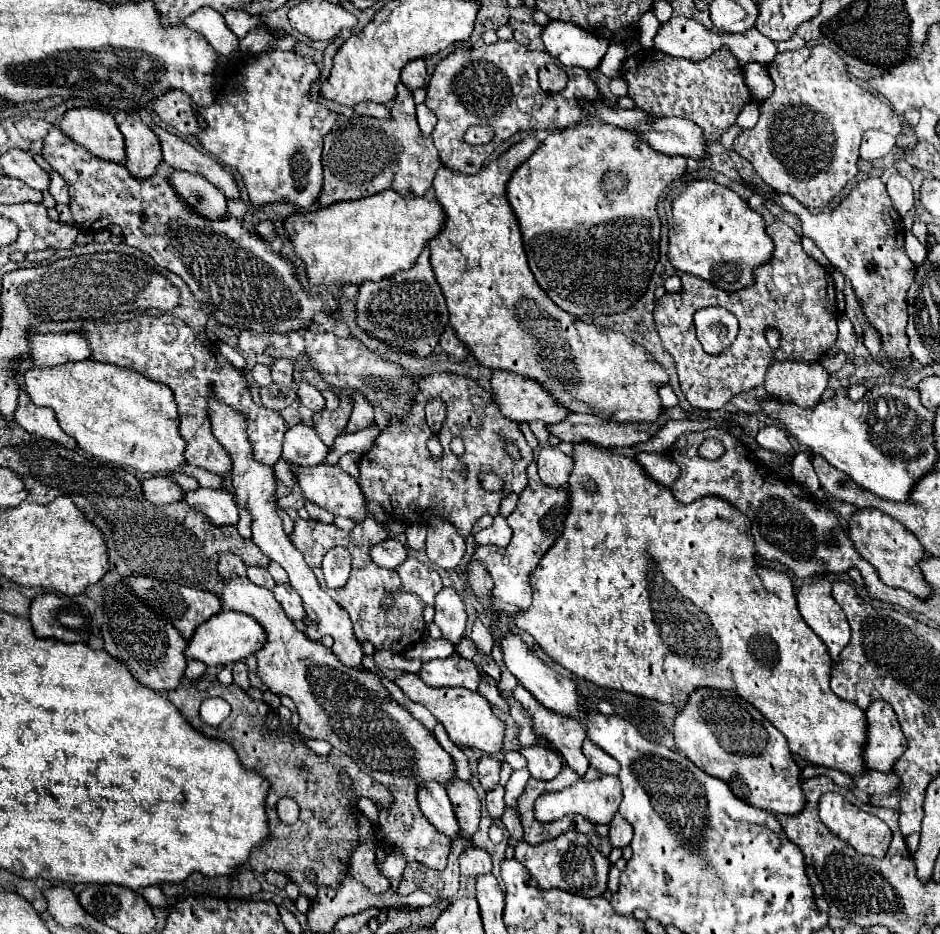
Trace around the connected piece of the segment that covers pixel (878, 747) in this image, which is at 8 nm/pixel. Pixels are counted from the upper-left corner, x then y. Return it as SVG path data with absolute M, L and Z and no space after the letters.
M874 701L866 709L868 741L864 745L864 761L868 769L888 773L894 761L906 751L906 737L898 725L894 709L884 701Z

